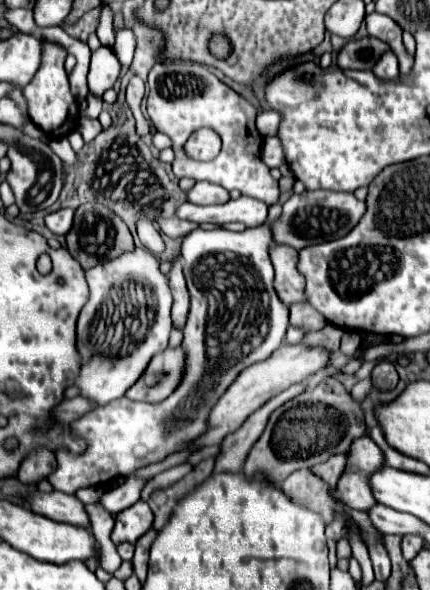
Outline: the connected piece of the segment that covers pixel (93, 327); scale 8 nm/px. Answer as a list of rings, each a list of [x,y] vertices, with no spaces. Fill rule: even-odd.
[[[141,248],[135,252],[125,252],[115,260],[97,264],[85,272],[89,284],[89,298],[77,320],[77,352],[81,356],[81,368],[75,378],[79,396],[105,406],[111,400],[125,396],[125,392],[135,384],[135,380],[147,368],[153,354],[167,348],[171,322],[171,292],[167,278],[159,272],[159,262]],[[123,280],[143,280],[151,284],[151,302],[139,306],[139,314],[129,314],[125,308],[111,308],[107,298],[111,294],[111,284],[123,284]]]

